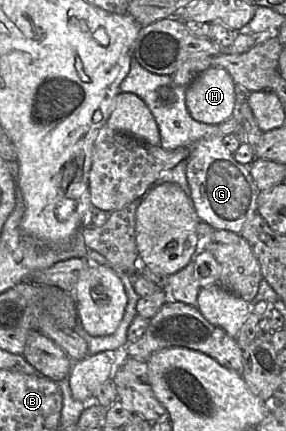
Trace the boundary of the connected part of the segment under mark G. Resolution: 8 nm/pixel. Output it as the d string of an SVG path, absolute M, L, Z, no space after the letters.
M133 54L130 71L120 85L120 92L133 93L147 105L158 125L161 138L160 147L162 149L173 151L179 147L190 148L191 152L187 158L186 178L190 187L190 197L200 220L206 222L215 230L229 230L239 234L244 224L257 212L257 198L260 192L249 171L249 166L237 162L233 154L225 148L222 140L224 136L222 136L219 125L200 123L191 117L186 106L187 87L175 86L174 92L177 101L171 107L162 106L158 102L158 93L164 84L176 85L172 77L164 78L164 75L156 75L144 69L136 61Z

